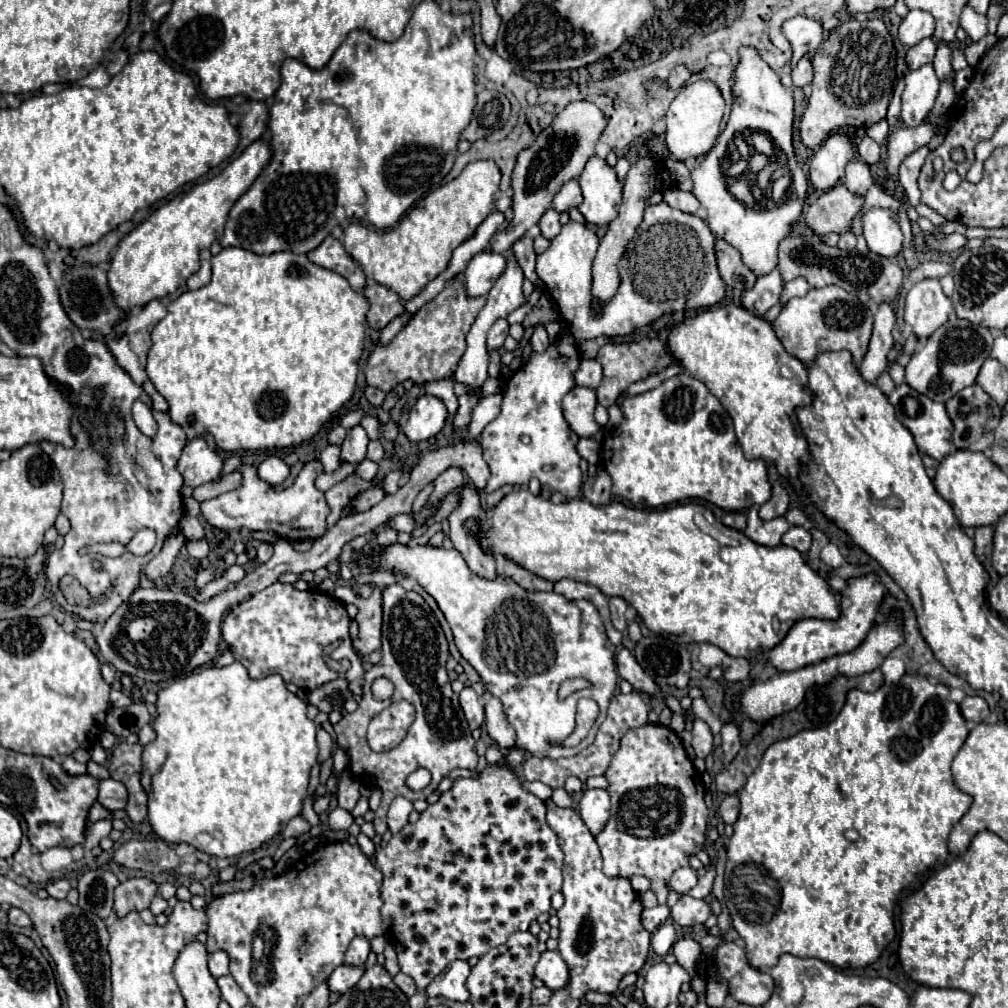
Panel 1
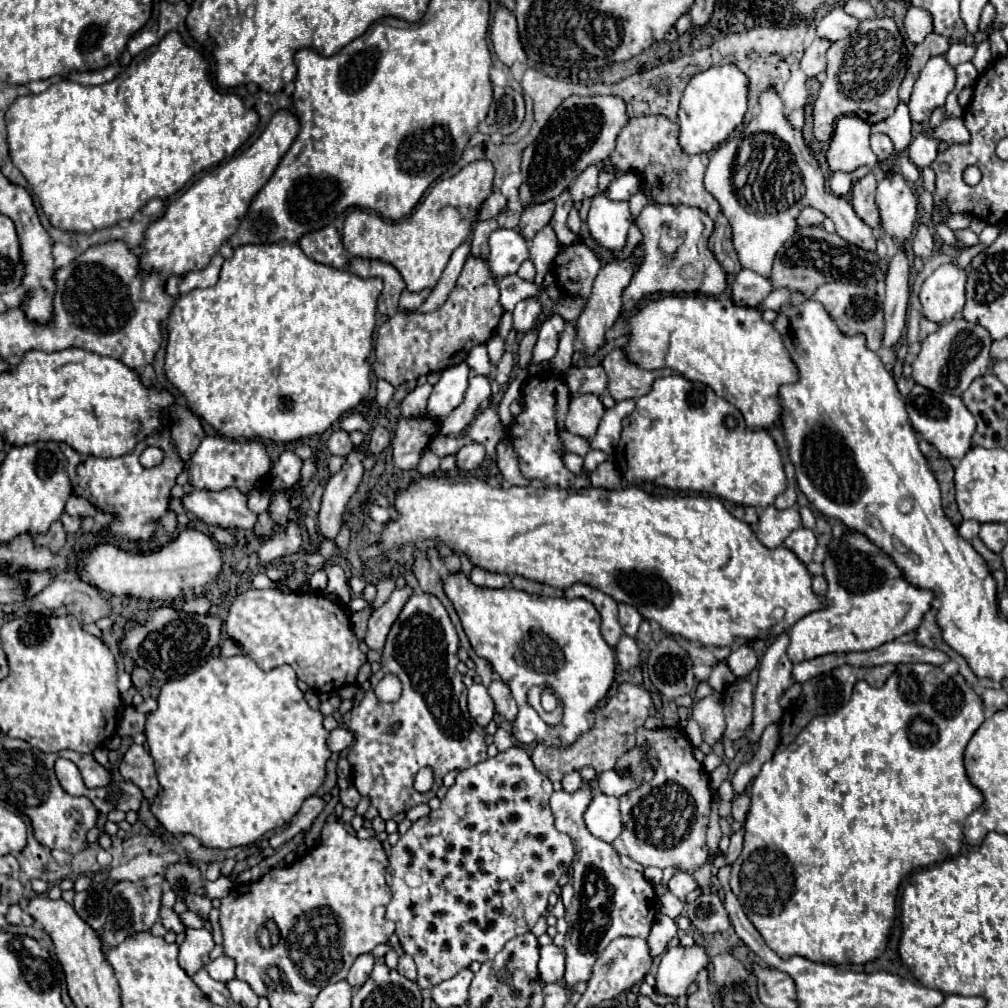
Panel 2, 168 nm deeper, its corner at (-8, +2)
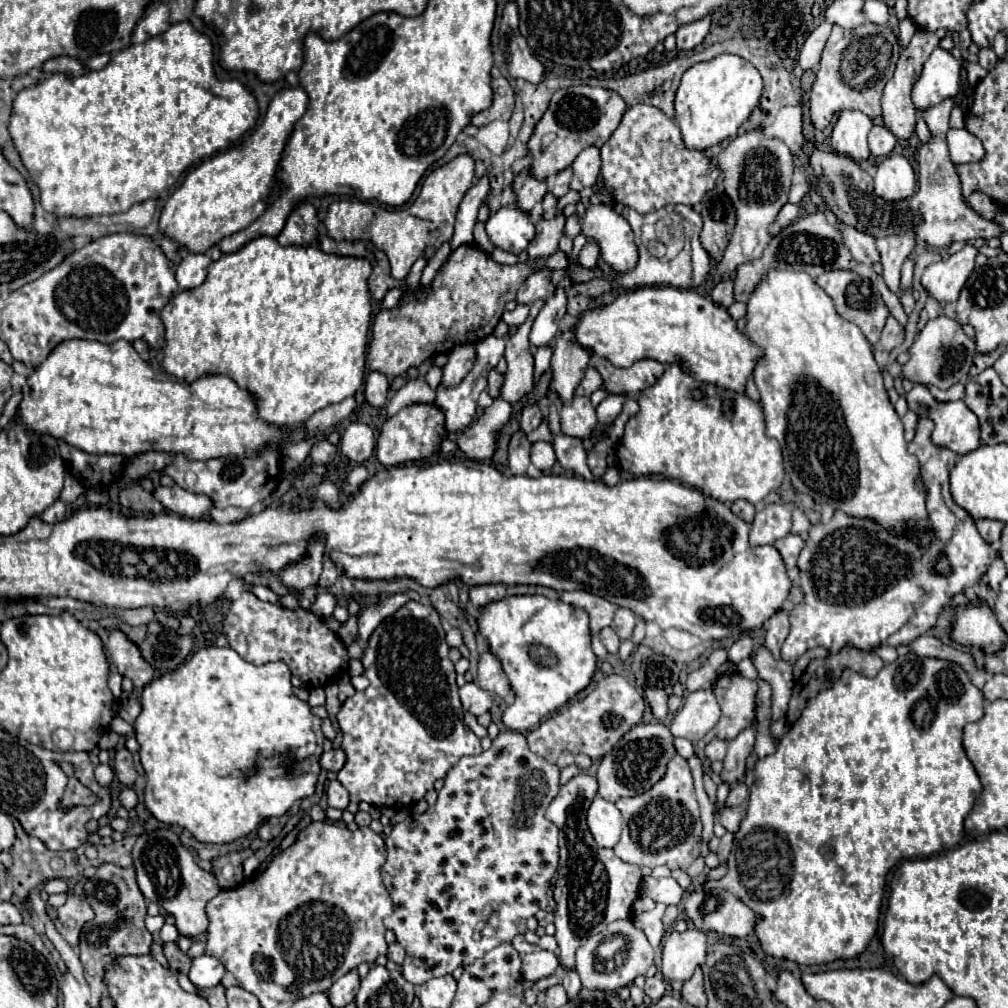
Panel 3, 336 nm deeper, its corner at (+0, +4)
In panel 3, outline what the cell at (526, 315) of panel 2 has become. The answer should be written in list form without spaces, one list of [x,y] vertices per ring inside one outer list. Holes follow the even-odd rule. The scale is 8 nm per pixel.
[[[540,269],[534,271],[518,289],[516,303],[532,303],[532,301],[544,301],[550,295],[550,283],[552,283],[552,271]]]

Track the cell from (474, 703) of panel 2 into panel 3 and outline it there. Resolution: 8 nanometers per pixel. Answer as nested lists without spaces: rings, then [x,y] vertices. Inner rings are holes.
[[[466,683],[462,689],[460,689],[460,701],[462,701],[462,707],[474,715],[482,715],[486,711],[490,711],[494,699],[492,699],[492,693],[490,691],[484,691],[478,683]]]

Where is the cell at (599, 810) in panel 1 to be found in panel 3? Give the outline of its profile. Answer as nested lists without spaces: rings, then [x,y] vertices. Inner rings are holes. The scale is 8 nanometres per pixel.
[[[598,795],[588,809],[588,827],[600,847],[612,849],[618,843],[622,831],[620,811],[616,809],[614,803]]]

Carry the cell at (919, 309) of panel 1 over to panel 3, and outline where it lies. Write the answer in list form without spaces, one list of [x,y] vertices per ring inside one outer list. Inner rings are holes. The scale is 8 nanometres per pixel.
[[[966,243],[958,253],[930,265],[922,277],[922,285],[940,303],[956,301],[960,289],[976,265],[976,255],[978,249],[972,243]]]

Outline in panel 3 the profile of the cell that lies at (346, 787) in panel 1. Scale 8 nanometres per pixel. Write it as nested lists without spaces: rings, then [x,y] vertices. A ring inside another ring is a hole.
[[[330,781],[328,789],[326,789],[326,795],[328,795],[328,805],[330,807],[340,809],[340,811],[344,811],[348,807],[348,791],[338,781]]]

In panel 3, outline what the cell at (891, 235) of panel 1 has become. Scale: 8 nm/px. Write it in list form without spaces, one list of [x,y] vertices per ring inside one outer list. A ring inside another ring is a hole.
[[[890,155],[878,163],[874,191],[886,201],[908,199],[916,189],[916,175],[904,155]]]

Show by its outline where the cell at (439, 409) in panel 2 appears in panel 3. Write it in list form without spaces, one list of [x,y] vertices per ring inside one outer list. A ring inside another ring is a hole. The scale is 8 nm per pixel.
[[[474,345],[454,347],[454,349],[448,353],[448,363],[444,365],[442,385],[446,385],[446,387],[458,385],[458,383],[464,379],[464,375],[472,369],[474,359],[476,359],[476,349],[474,349]]]

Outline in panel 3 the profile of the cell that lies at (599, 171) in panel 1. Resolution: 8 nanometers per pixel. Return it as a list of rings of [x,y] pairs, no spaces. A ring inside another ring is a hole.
[[[591,187],[584,188],[580,191],[580,201],[584,204],[586,209],[586,217],[582,219],[582,233],[586,237],[592,237],[598,247],[600,247],[600,255],[602,259],[618,273],[624,271],[632,271],[632,267],[636,267],[636,259],[638,259],[638,249],[634,243],[634,233],[628,225],[628,221],[624,217],[620,217],[612,207],[604,207],[604,205],[592,205],[589,202],[591,194],[593,194]]]

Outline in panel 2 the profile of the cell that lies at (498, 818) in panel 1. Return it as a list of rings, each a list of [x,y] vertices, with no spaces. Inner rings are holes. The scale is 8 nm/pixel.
[[[512,747],[458,773],[440,809],[412,823],[390,851],[386,883],[392,891],[386,917],[396,921],[402,949],[418,967],[418,985],[430,989],[454,977],[472,961],[488,961],[516,935],[530,931],[548,909],[548,897],[574,861],[574,845],[554,827],[548,807],[552,783],[538,773],[528,753]]]

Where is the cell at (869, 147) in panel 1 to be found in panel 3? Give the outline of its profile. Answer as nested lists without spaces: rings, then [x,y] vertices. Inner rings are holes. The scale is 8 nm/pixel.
[[[872,127],[868,135],[868,143],[870,143],[870,151],[874,157],[882,157],[882,155],[886,157],[894,149],[896,137],[886,127]]]

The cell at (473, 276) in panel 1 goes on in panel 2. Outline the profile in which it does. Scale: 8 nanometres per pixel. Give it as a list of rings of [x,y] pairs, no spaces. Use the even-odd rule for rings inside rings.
[[[496,229],[490,235],[490,255],[486,259],[494,279],[514,275],[528,259],[528,241],[514,229]]]

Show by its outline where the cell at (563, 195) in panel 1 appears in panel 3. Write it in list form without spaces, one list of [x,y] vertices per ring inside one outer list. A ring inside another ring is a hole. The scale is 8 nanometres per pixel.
[[[586,147],[572,163],[574,169],[574,179],[570,187],[574,191],[582,191],[584,187],[594,187],[602,169],[602,159],[600,159],[600,149],[598,147]]]

